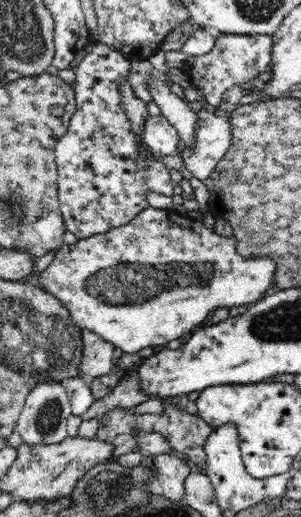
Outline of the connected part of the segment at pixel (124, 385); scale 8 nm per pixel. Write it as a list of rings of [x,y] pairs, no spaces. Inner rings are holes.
[[[128,371],[123,382],[119,386],[115,386],[111,394],[96,400],[80,417],[83,421],[97,419],[106,414],[111,408],[115,408],[115,406],[120,406],[121,408],[123,406],[125,408],[135,407],[154,398],[161,400],[160,396],[147,395],[141,389],[141,377],[139,377],[139,374],[135,371]]]

